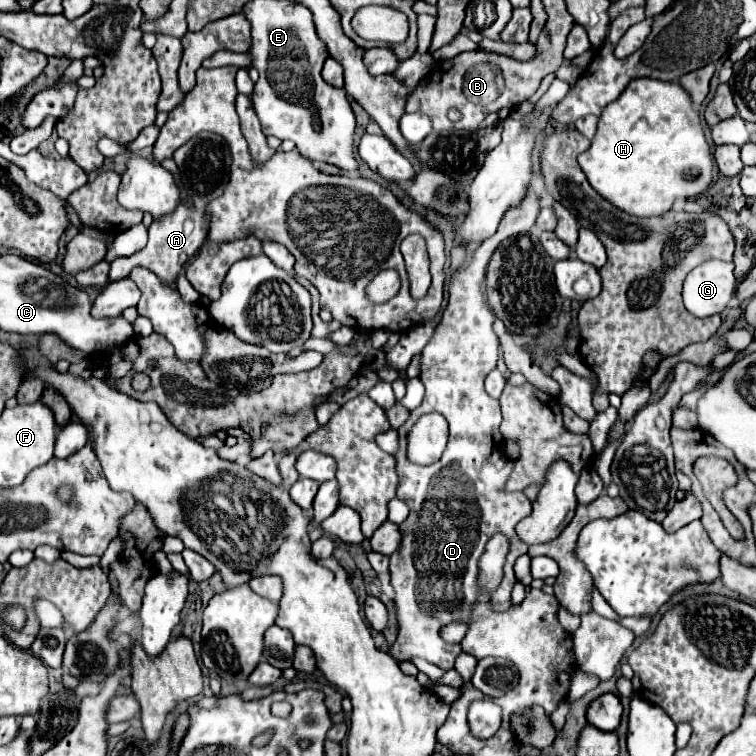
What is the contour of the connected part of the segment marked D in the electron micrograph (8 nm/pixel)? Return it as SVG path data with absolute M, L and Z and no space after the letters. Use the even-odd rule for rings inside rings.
M529 189L525 199L521 201L519 207L513 207L507 211L503 217L497 233L483 241L471 255L469 267L459 267L451 275L449 283L449 305L441 317L441 323L435 329L433 339L425 345L423 349L423 367L419 379L425 385L425 399L423 403L411 411L409 419L405 425L399 429L399 453L395 455L397 459L397 475L399 475L399 487L397 487L397 497L407 501L411 513L405 523L399 525L399 531L403 535L401 549L391 555L391 585L395 589L395 605L397 605L397 619L399 619L399 637L391 647L391 655L397 661L403 661L405 657L423 657L441 669L453 669L455 657L461 653L459 645L447 643L441 635L439 629L445 625L459 621L459 623L469 623L471 619L471 609L479 597L479 557L483 555L483 549L487 541L495 533L503 533L509 539L509 553L505 557L503 567L503 577L497 589L489 591L489 603L493 605L495 611L507 611L511 607L511 591L515 585L515 573L513 565L515 559L523 553L527 553L527 545L515 535L515 525L531 513L531 501L523 493L505 493L503 485L507 483L507 477L511 475L513 461L507 461L505 457L505 447L503 447L503 437L499 433L499 423L501 423L501 409L499 401L491 399L483 387L483 381L491 369L495 369L497 359L499 359L499 341L497 335L491 327L493 315L487 307L485 293L483 293L483 281L487 273L487 265L491 261L491 255L499 247L499 243L507 237L515 237L519 233L527 233L539 215L539 201ZM437 411L445 415L449 423L449 443L443 453L443 459L437 461L435 465L417 465L407 459L407 431L409 427L417 421L417 417Z

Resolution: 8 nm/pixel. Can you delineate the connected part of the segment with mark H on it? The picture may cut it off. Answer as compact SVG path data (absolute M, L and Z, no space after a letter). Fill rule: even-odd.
M649 77L631 81L621 97L603 109L597 133L591 147L579 155L579 165L599 195L603 195L617 209L637 217L663 215L671 209L677 197L689 199L701 195L713 179L711 149L705 141L701 119L693 109L689 93L677 83L665 83Z

